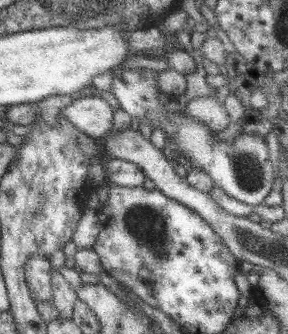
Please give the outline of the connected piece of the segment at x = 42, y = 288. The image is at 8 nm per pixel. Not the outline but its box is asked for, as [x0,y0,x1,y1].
[26,254,52,302]

